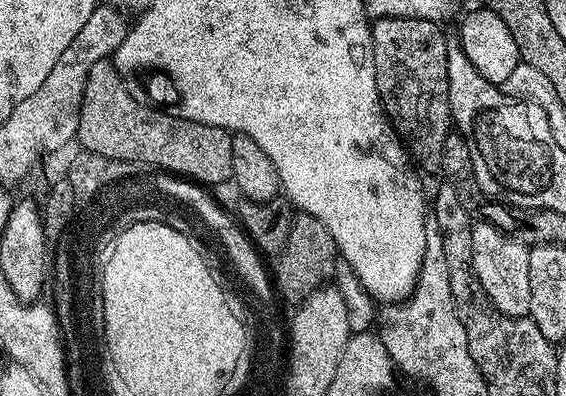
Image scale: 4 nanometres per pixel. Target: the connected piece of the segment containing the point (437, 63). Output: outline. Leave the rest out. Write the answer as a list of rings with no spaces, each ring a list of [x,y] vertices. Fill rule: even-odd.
[[[408,17],[374,19],[370,29],[376,89],[386,116],[413,162],[419,168],[435,172],[442,166],[444,141],[452,133],[448,105],[448,39],[442,36],[442,30],[432,21]]]

